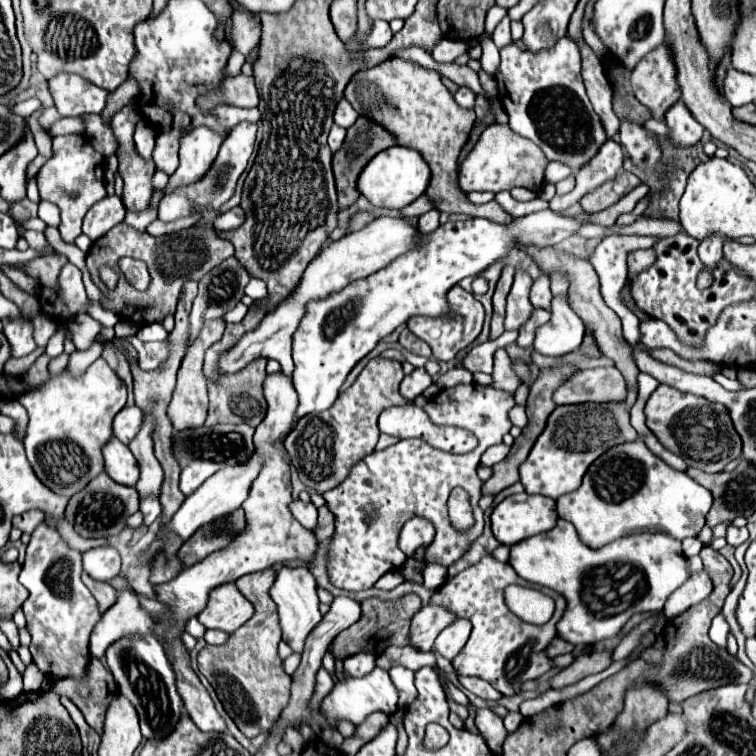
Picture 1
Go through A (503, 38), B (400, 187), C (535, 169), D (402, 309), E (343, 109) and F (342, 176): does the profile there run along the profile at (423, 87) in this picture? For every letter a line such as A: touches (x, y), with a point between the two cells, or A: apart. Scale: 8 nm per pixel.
A: apart
B: touches (423, 159)
C: touches (458, 183)
D: touches (492, 219)
E: touches (351, 105)
F: touches (381, 125)

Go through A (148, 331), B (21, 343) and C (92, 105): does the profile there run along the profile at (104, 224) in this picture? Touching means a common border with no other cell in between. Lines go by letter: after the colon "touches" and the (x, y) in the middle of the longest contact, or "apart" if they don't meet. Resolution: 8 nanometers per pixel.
A: apart
B: apart
C: apart

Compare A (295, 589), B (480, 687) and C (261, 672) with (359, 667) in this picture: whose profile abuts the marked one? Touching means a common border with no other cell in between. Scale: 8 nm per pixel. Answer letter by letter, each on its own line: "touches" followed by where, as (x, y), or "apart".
A: apart
B: apart
C: apart

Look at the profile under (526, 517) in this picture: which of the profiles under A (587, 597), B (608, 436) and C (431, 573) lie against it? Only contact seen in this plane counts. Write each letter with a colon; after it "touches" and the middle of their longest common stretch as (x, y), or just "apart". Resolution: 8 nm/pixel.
A: touches (535, 534)
B: touches (540, 494)
C: apart

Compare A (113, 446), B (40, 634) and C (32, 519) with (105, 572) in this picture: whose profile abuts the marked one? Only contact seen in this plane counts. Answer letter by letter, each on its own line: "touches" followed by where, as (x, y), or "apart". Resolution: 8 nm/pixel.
A: apart
B: touches (82, 563)
C: apart

